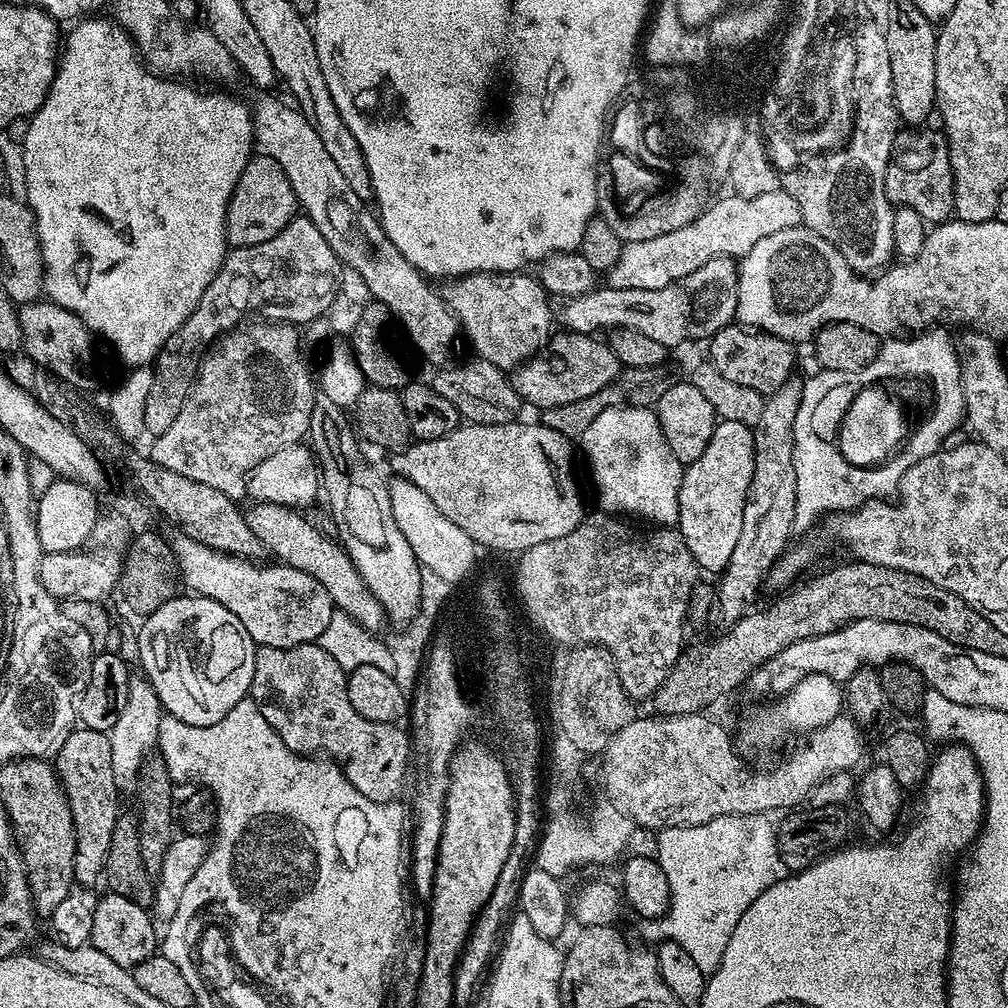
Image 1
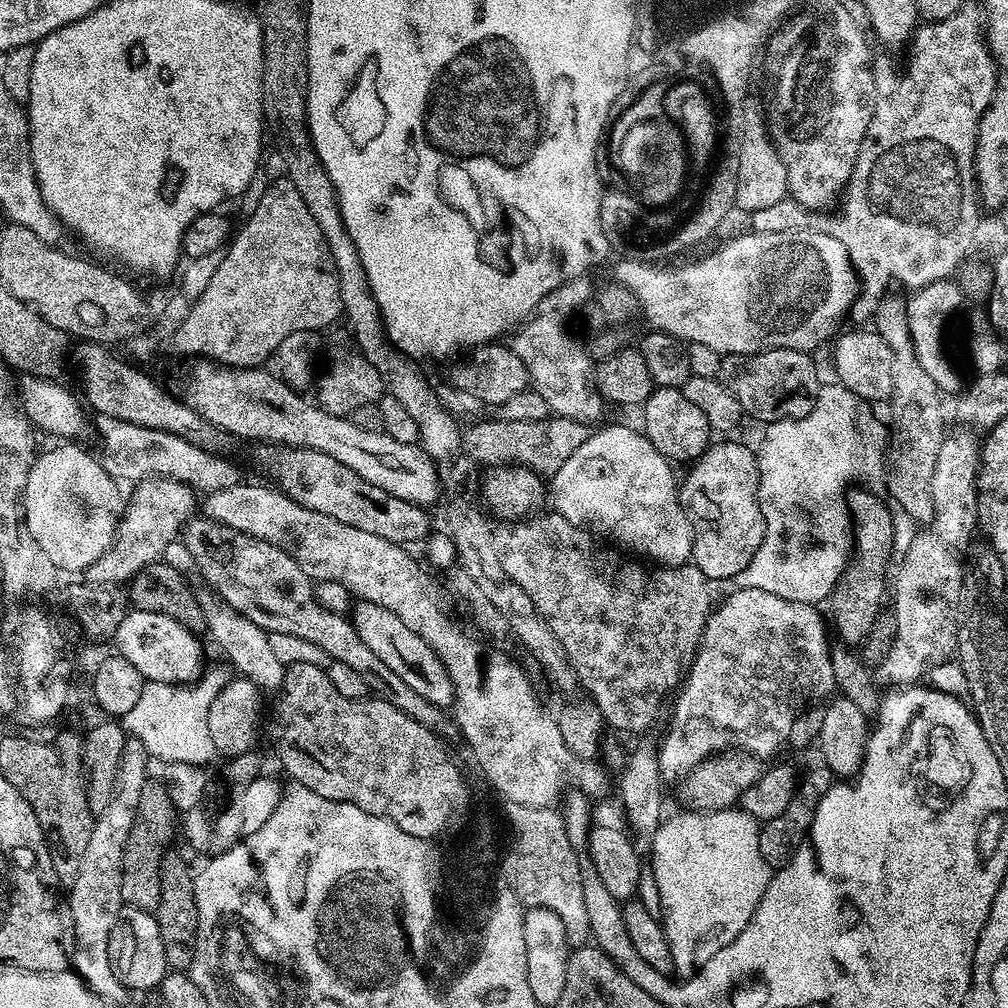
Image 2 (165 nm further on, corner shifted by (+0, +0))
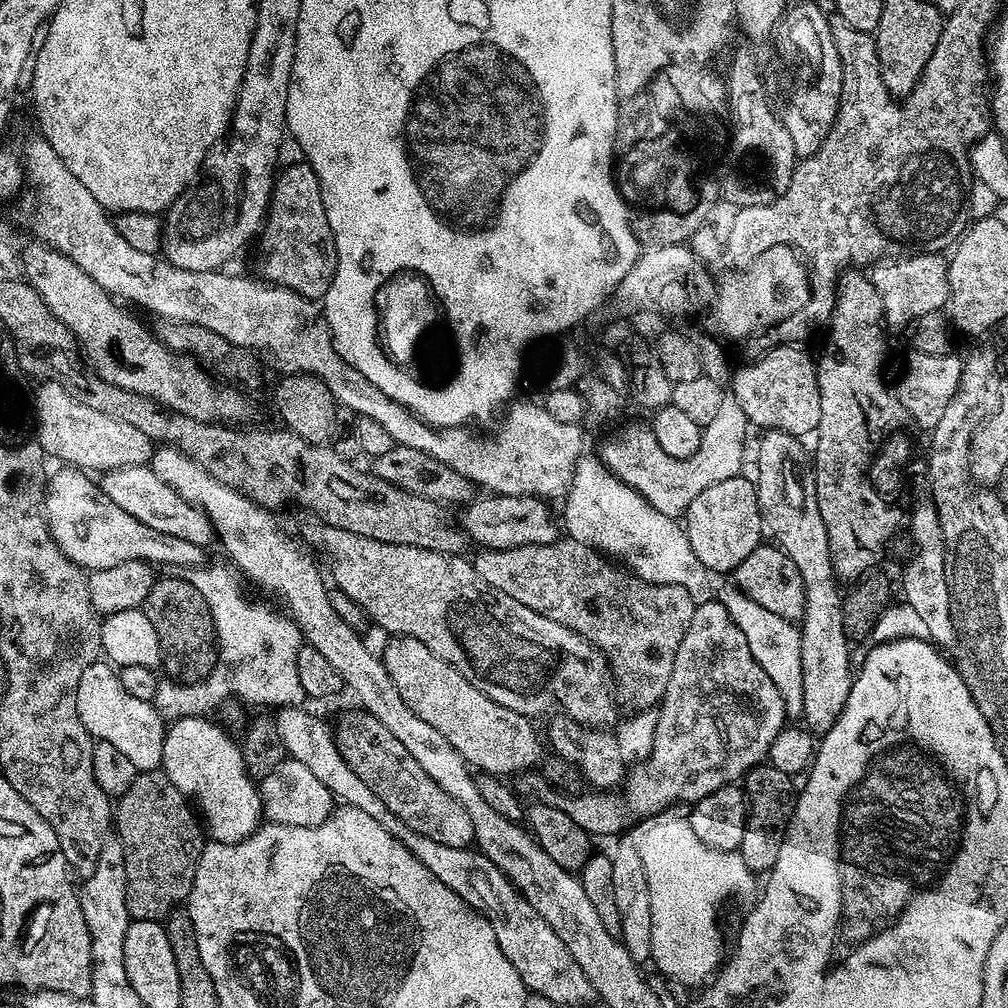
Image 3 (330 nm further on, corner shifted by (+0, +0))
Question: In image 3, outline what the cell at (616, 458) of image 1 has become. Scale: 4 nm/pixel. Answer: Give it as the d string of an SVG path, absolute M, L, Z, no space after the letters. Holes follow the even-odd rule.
M588 454L576 463L574 478L566 493L567 500L564 516L562 512L562 524L571 539L582 542L609 558L615 558L640 580L651 584L677 584L690 590L690 596L694 598L696 605L713 599L713 573L709 572L706 566L702 566L702 562L698 562L698 554L694 554L694 546L690 546L690 538L684 533L683 523L656 510L642 493L616 477L600 458Z

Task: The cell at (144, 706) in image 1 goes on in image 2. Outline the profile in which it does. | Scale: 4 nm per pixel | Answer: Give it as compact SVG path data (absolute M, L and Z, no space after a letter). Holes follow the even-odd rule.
M135 738L129 739L125 743L122 762L114 778L114 790L110 790L110 806L106 806L106 810L95 813L90 830L90 842L84 851L78 869L78 878L74 878L69 891L72 893L67 893L66 896L70 914L74 918L71 967L77 976L84 979L89 990L104 1000L113 1002L129 999L130 996L128 989L122 986L122 982L114 978L114 970L110 966L110 930L114 930L114 922L120 917L120 910L124 904L122 858L126 850L126 838L130 838L130 826L134 826L138 798L142 798L150 780L148 763L150 757L140 741Z

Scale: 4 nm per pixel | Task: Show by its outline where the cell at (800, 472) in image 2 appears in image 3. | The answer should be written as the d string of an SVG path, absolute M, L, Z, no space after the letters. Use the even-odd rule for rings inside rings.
M736 586L730 588L729 592L722 596L722 602L726 606L730 618L742 630L742 634L746 634L750 654L758 662L758 666L762 666L762 670L766 670L770 682L774 682L774 686L778 686L789 717L799 717L803 710L801 629L793 621L763 609L758 602L752 600Z

